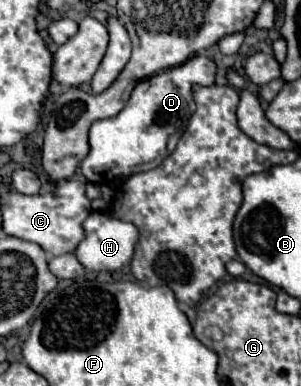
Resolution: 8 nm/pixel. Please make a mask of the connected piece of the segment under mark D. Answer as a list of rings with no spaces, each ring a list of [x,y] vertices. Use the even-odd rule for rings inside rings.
[[[193,56],[181,66],[163,70],[147,80],[141,80],[125,108],[107,120],[93,122],[89,130],[89,144],[91,150],[87,158],[81,162],[83,176],[93,184],[109,184],[115,178],[127,178],[137,172],[147,172],[157,166],[169,156],[167,144],[171,136],[179,136],[195,112],[193,100],[193,86],[215,86],[215,72],[217,66],[207,56]]]

